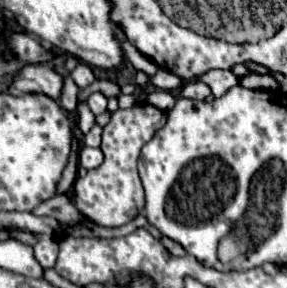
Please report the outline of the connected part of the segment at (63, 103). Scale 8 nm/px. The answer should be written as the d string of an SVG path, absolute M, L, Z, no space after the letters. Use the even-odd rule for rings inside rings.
M66 75L64 77L64 91L60 93L60 107L64 109L64 111L74 111L76 109L76 101L78 101L78 87L76 87L76 83L72 81L72 77L70 75Z

